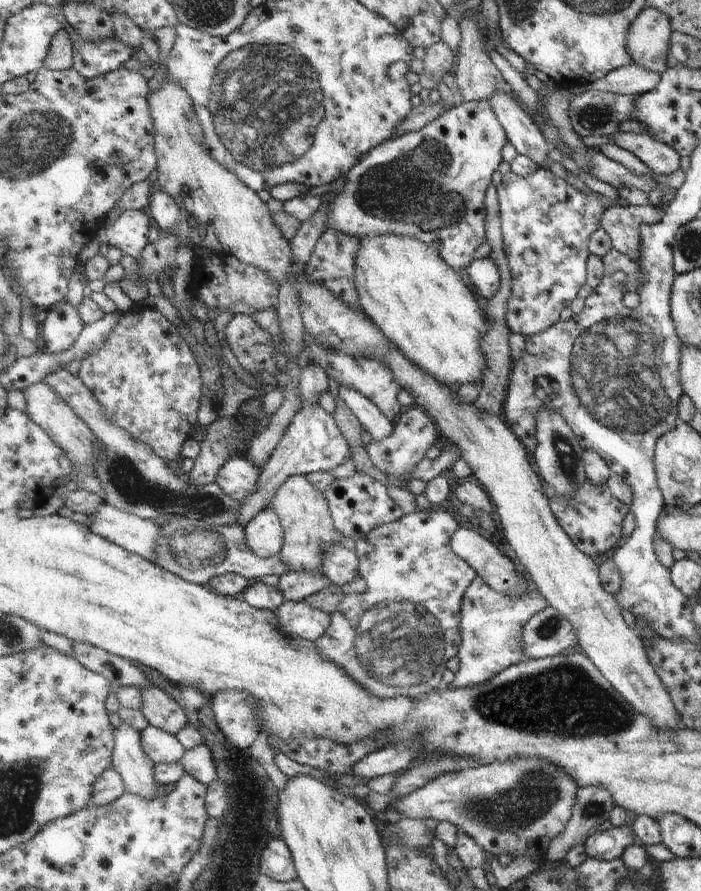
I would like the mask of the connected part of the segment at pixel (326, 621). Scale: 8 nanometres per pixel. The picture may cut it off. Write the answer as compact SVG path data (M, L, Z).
M304 600L285 601L275 612L278 614L280 629L283 633L295 640L303 637L314 644L328 631L332 623L330 614L307 604Z

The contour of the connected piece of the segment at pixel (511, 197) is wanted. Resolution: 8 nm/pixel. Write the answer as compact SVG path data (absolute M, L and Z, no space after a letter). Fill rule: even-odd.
M539 169L531 176L524 177L509 171L502 175L502 181L497 186L498 197L500 202L500 211L502 218L502 229L504 232L505 250L509 259L511 272L513 275L512 284L512 297L508 304L507 320L512 332L517 332L521 335L530 336L545 332L548 328L551 328L554 324L557 324L561 318L561 312L571 306L571 302L579 296L579 290L583 288L583 284L588 282L588 264L592 252L590 251L590 240L593 236L593 232L597 232L602 227L602 216L606 214L608 208L602 203L602 200L598 200L597 197L589 196L587 193L581 192L575 185L572 185L569 181L559 178L550 172L549 169ZM527 248L533 249L538 254L538 260L536 265L529 266L525 260L523 260L523 252Z

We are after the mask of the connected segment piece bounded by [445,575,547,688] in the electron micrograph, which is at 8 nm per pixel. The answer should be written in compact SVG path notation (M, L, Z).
M477 575L466 590L462 600L463 644L458 657L461 664L455 680L445 687L457 688L478 685L525 659L522 634L526 624L547 607L547 600L540 592L530 589L520 597L502 595Z

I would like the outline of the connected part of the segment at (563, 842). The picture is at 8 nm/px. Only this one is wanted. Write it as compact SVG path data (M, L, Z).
M596 787L580 789L577 802L572 808L572 819L566 829L550 842L544 862L565 861L569 850L577 844L584 844L597 828L611 818L615 801L607 789Z

